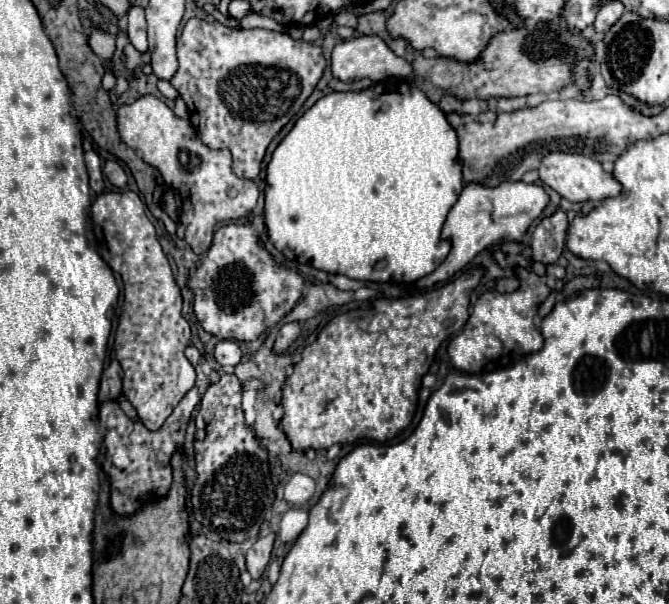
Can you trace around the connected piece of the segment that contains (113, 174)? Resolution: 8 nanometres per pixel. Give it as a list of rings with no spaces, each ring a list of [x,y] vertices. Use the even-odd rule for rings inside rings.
[[[107,161],[103,167],[105,177],[109,179],[111,185],[115,185],[117,189],[125,189],[127,187],[127,175],[123,171],[123,167],[117,161]]]

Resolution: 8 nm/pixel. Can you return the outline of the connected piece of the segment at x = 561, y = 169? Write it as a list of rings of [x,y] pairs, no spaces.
[[[549,153],[541,159],[539,165],[539,179],[549,185],[553,191],[557,191],[567,201],[601,201],[607,197],[615,197],[621,191],[621,185],[613,179],[611,173],[603,171],[599,161],[593,161],[591,157],[579,155],[579,153]]]

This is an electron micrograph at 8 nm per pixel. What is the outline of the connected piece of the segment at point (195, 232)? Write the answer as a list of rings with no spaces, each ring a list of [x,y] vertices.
[[[145,95],[141,99],[137,99],[135,103],[129,105],[121,105],[117,111],[117,121],[119,121],[119,135],[121,139],[151,167],[159,169],[159,173],[163,175],[165,183],[169,183],[173,189],[179,191],[181,195],[181,223],[185,225],[185,241],[191,245],[191,249],[197,255],[207,253],[211,239],[213,239],[213,227],[221,221],[229,221],[229,219],[241,219],[241,217],[249,217],[251,211],[257,205],[259,199],[259,189],[253,181],[249,179],[239,179],[233,171],[231,171],[231,153],[227,149],[215,151],[209,149],[207,145],[201,143],[201,139],[197,137],[195,129],[191,127],[189,121],[175,117],[175,113],[157,97],[153,95]]]

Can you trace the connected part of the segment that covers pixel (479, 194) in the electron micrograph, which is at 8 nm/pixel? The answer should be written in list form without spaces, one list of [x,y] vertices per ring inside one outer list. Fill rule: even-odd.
[[[523,181],[517,183],[501,183],[495,189],[481,187],[481,185],[465,185],[457,203],[447,215],[445,227],[443,227],[443,237],[451,241],[451,253],[447,259],[431,273],[421,277],[421,281],[413,283],[411,287],[415,289],[429,289],[441,281],[451,279],[455,273],[459,273],[467,263],[473,261],[477,253],[481,253],[485,247],[507,239],[519,243],[529,229],[529,225],[541,215],[545,205],[549,203],[549,195],[543,191],[539,185],[527,185]]]

